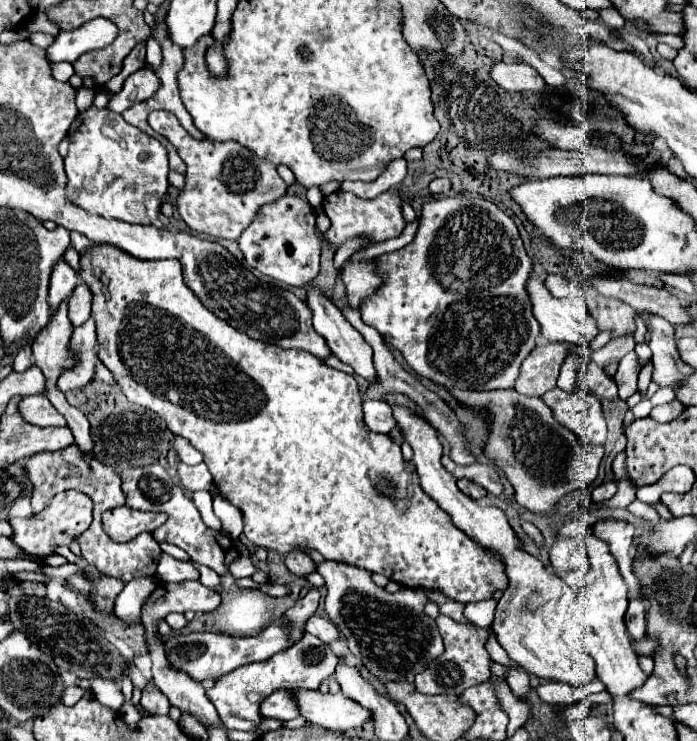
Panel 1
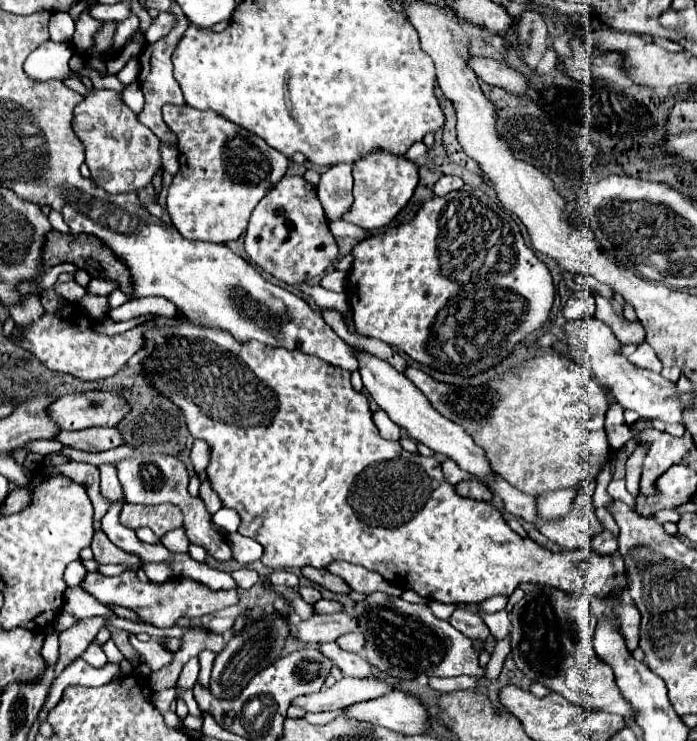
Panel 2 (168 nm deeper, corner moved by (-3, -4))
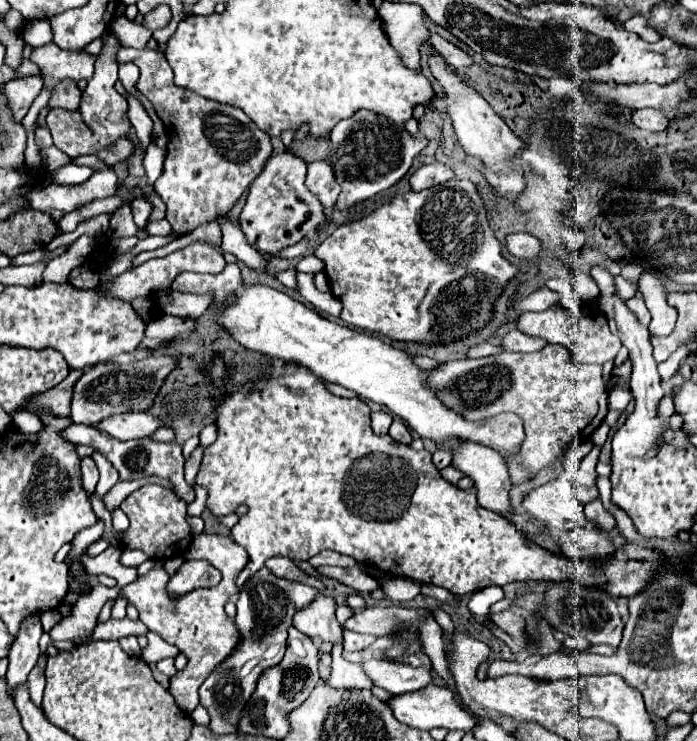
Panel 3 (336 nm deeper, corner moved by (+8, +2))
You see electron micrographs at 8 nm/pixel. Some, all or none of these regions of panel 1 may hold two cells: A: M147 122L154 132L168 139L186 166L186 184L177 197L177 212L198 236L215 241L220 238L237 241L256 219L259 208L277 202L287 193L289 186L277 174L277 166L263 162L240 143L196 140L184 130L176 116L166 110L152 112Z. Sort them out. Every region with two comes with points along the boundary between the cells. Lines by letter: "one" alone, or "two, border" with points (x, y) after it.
A: one

